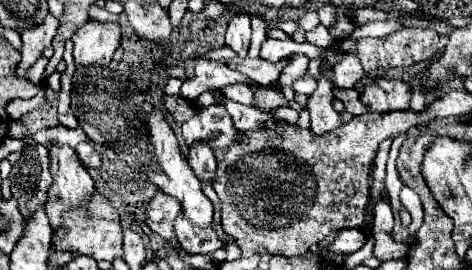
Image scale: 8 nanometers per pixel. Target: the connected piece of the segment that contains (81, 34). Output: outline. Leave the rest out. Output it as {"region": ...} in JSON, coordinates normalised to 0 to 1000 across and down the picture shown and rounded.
{"region":[[[189,67],[155,126],[159,230],[172,244],[184,244],[184,237],[231,244],[235,207],[248,185],[252,156],[256,156],[252,89]]]}

